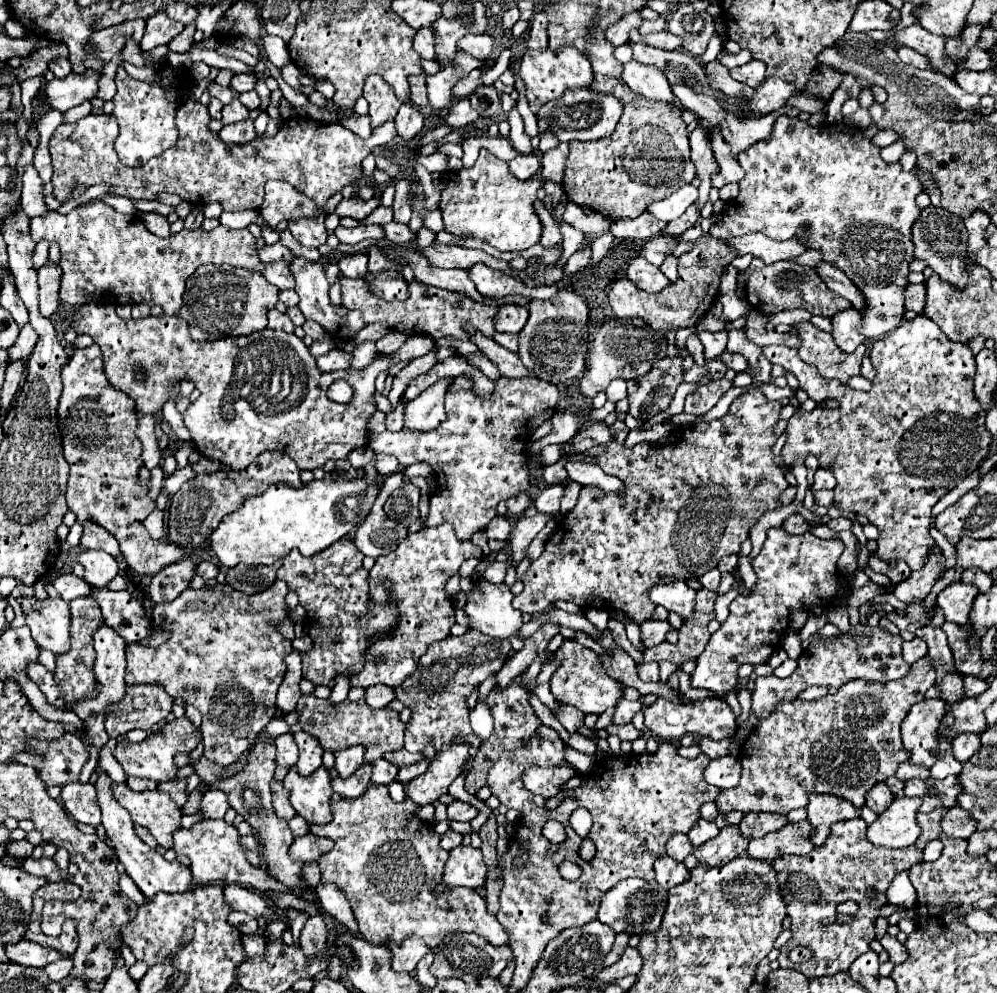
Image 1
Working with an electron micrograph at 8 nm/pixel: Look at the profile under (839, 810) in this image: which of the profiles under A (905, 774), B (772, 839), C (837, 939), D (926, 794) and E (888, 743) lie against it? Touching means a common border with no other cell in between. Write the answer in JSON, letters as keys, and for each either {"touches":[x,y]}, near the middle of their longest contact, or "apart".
{"A":"apart","B":{"touches":[811,832]},"C":{"touches":[832,825]},"D":"apart","E":{"touches":[833,795]}}

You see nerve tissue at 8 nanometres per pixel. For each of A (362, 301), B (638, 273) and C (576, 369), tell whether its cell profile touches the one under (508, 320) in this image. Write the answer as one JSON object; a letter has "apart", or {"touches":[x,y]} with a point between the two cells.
{"A":{"touches":[493,319]},"B":"apart","C":{"touches":[526,321]}}

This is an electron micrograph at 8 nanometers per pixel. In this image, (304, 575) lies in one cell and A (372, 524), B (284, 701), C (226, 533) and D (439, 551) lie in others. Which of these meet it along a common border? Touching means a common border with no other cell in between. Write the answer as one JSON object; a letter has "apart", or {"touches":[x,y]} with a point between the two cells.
{"A":{"touches":[357,546]},"B":{"touches":[301,665]},"C":{"touches":[317,552]},"D":{"touches":[379,638]}}

